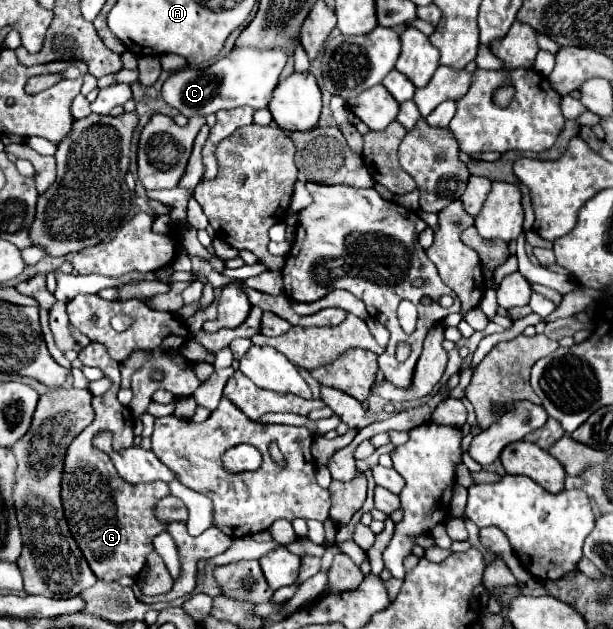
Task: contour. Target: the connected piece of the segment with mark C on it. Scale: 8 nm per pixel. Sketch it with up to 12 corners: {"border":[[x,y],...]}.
{"border":[[233,48],[163,84],[187,118],[267,108],[287,56]]}

